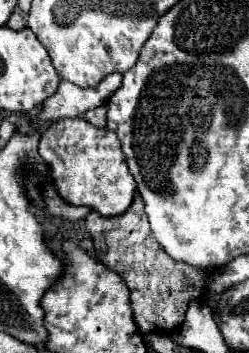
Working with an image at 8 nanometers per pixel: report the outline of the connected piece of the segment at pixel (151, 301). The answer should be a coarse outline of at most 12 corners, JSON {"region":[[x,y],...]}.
{"region":[[140,194],[84,226],[96,258],[130,288],[140,332],[174,334],[212,270],[176,262]]}

